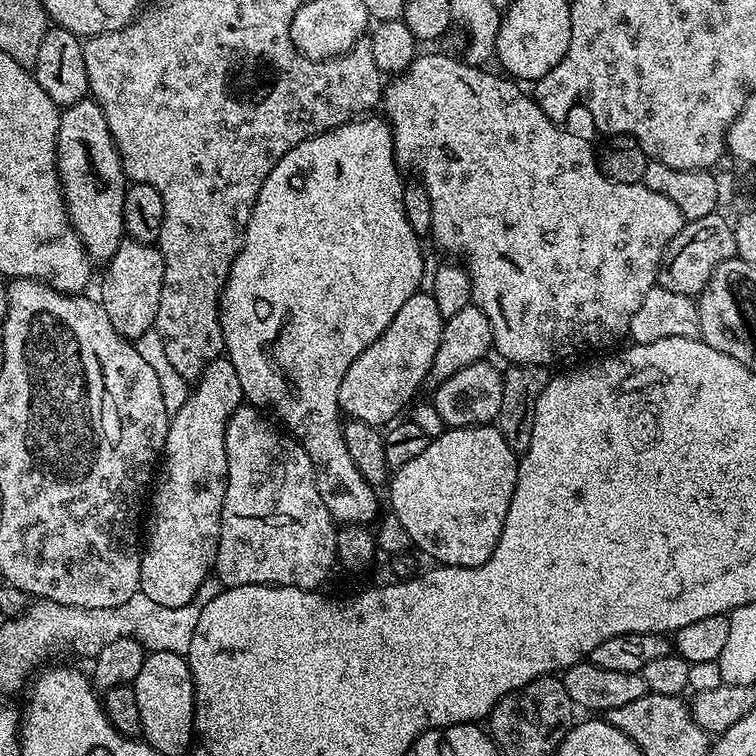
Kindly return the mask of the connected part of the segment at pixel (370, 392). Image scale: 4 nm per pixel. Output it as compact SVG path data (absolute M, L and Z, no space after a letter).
M417 290L413 296L406 298L402 310L394 314L394 322L390 322L379 338L366 346L358 358L354 358L350 370L346 370L342 386L338 386L341 413L373 426L395 421L399 417L396 415L417 399L416 391L425 387L434 354L438 354L438 346L442 342L445 319L431 291Z

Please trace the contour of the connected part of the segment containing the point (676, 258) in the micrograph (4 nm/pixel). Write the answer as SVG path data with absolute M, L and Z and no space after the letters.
M713 214L706 218L698 218L685 223L684 229L670 242L670 246L660 259L660 272L656 276L659 287L674 290L674 294L686 294L699 297L701 290L710 282L714 270L722 262L736 256L736 233L733 225L728 224L720 217Z

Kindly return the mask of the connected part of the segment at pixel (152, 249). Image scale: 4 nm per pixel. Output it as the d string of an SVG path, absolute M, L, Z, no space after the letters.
M126 238L118 250L114 250L105 268L108 269L100 280L98 293L100 305L110 317L114 330L118 330L118 334L122 334L126 340L134 342L155 325L164 281L164 259L156 244L143 244Z

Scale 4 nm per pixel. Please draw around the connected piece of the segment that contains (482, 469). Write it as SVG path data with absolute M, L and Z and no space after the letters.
M479 424L469 428L448 428L440 437L429 439L426 450L422 450L422 454L418 454L418 458L406 462L406 466L397 468L391 473L386 491L388 491L389 498L392 499L391 515L398 518L398 522L406 530L406 534L410 534L413 545L417 549L421 548L432 559L432 562L450 568L477 568L482 566L482 562L486 562L492 557L494 546L498 546L498 538L502 534L502 526L506 522L506 514L510 510L510 498L514 494L517 478L518 454L514 450L510 450L510 446L506 446L506 438L502 438L499 428L492 424Z

